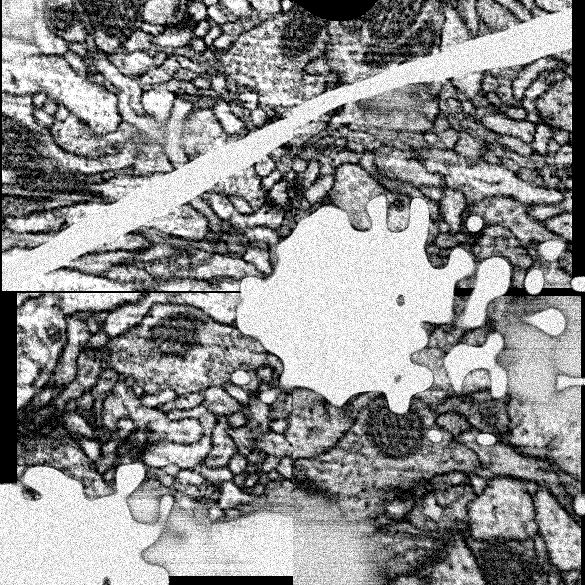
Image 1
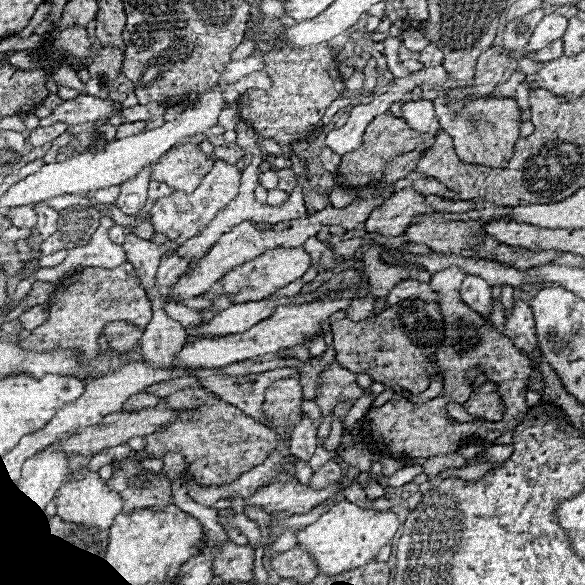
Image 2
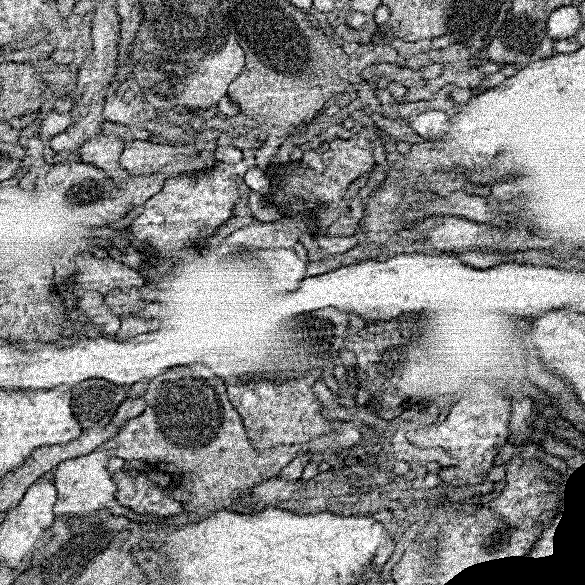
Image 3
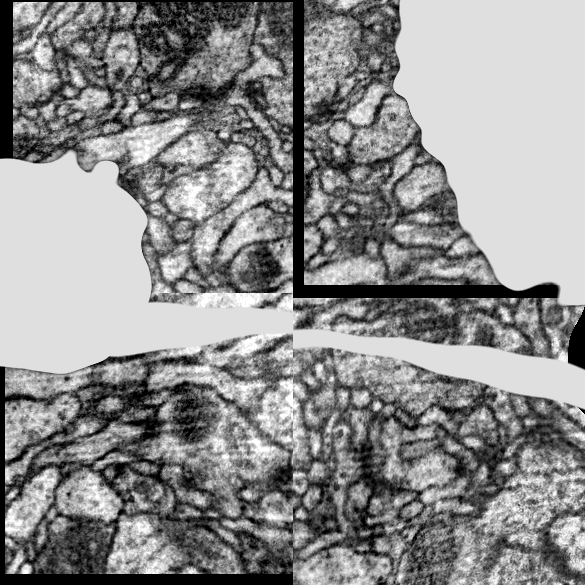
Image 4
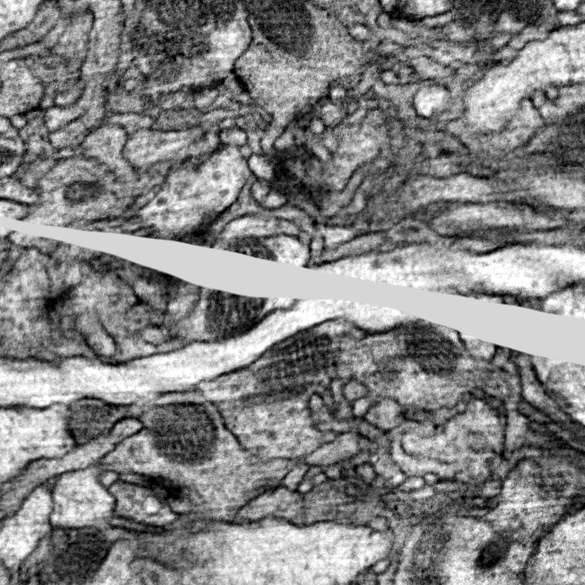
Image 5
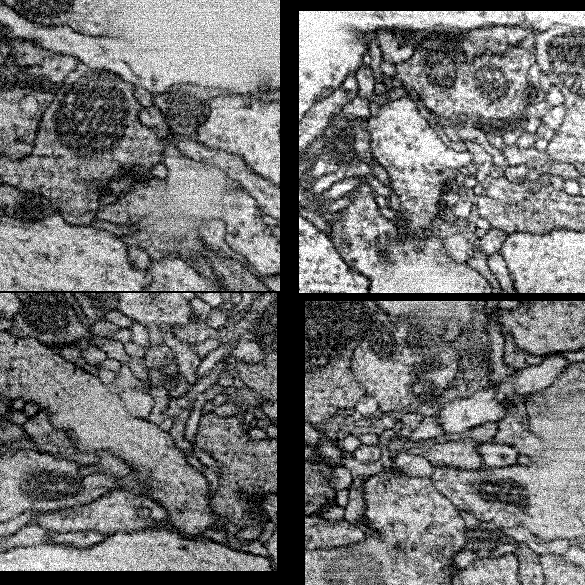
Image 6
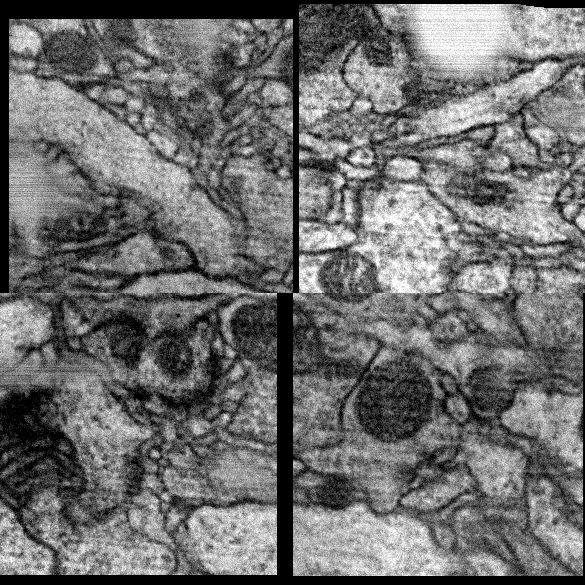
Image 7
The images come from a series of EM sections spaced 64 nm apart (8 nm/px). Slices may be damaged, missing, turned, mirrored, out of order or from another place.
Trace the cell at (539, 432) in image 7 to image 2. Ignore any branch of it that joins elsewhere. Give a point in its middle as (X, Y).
(2, 410)

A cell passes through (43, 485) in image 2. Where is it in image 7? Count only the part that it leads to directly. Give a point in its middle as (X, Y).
(565, 543)

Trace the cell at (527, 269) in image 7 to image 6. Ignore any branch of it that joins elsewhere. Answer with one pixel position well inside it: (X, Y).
(532, 577)

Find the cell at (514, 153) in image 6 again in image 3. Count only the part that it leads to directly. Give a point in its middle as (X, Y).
(188, 430)

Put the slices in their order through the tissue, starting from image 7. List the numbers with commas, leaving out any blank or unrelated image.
7, 6, 3, 5, 1, 4, 2

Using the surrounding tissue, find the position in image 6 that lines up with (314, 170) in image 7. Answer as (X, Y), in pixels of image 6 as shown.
(320, 466)

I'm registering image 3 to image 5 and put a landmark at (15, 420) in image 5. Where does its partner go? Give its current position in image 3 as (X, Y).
(20, 402)

